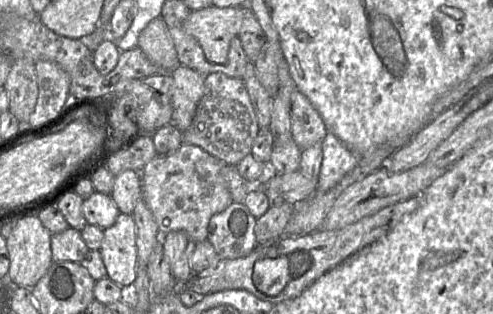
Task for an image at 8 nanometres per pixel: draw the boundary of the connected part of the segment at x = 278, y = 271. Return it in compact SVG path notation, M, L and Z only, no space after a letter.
M263 258L257 261L253 269L253 282L260 292L277 295L288 282L286 259Z

